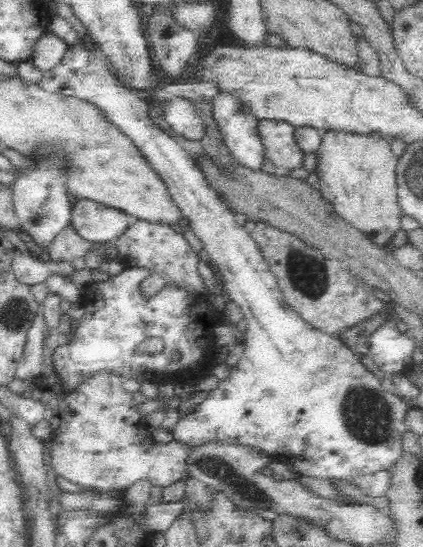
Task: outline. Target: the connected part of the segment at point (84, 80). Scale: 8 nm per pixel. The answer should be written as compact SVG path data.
M78 42L71 45L66 52L66 55L62 58L62 61L54 67L42 73L42 79L38 86L44 91L52 92L55 94L62 94L65 96L79 97L80 99L89 101L94 105L97 105L108 118L108 121L117 125L133 142L138 146L138 149L146 156L146 159L154 165L154 169L162 176L162 180L166 182L174 202L178 203L178 206L182 208L186 220L190 223L190 227L194 230L194 233L202 240L204 244L204 251L210 256L210 260L219 267L219 271L223 276L224 289L228 299L234 301L236 305L240 306L242 313L244 314L244 325L246 326L246 336L244 344L244 351L242 357L238 360L238 363L230 369L229 375L220 380L217 387L208 392L208 397L204 401L195 407L195 410L186 416L179 417L177 423L174 423L173 437L177 441L181 441L186 445L196 445L196 443L202 443L202 441L210 441L210 439L223 439L224 441L231 441L238 445L248 445L252 448L257 448L264 453L267 453L273 460L280 460L286 464L292 465L297 468L300 475L313 476L314 478L331 479L336 478L338 480L348 480L355 476L369 475L377 473L378 471L388 470L390 465L394 463L394 459L400 455L402 451L401 437L407 430L404 424L405 412L407 411L406 405L400 400L400 396L393 391L388 391L380 385L380 379L374 372L371 372L363 361L358 357L350 348L346 347L338 337L330 336L318 329L313 329L308 323L305 323L296 311L290 309L286 303L284 303L284 296L276 285L276 278L274 274L269 270L267 262L264 260L258 245L254 242L254 237L248 233L244 228L238 227L234 220L234 213L228 210L228 207L221 201L216 191L212 187L208 186L208 183L203 179L200 170L194 166L190 155L184 151L182 146L174 140L172 133L167 133L154 122L148 116L148 100L140 99L133 88L124 86L115 73L111 70L107 58L102 53L96 51L86 50L88 44L86 42Z

